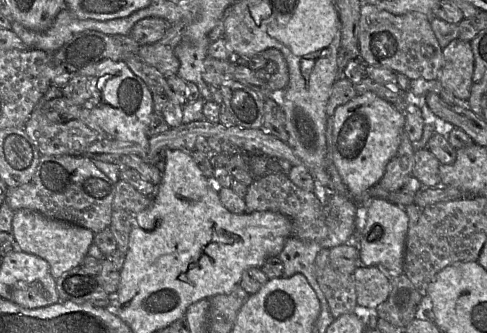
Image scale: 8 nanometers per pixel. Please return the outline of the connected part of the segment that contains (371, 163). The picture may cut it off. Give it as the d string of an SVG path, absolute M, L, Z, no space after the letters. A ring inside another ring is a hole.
M372 92L358 93L358 95L339 106L333 115L333 134L332 134L332 162L341 176L344 184L348 189L348 194L357 204L357 212L355 218L355 229L353 232L353 240L357 237L366 223L367 203L362 204L359 200L373 186L377 185L381 180L386 165L397 151L401 134L404 132L405 115L398 110L393 104L378 97Z

